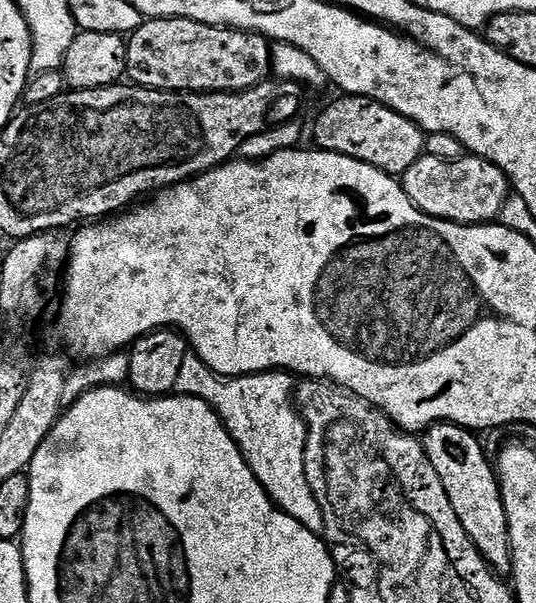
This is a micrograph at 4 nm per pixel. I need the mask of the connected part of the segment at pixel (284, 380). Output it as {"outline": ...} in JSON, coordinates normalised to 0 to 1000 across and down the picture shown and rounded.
{"outline":[[[351,589],[338,609],[338,624],[330,629],[326,652],[345,658],[366,658],[382,667],[409,690],[412,701],[442,735],[450,755],[461,763],[461,773],[468,776],[493,814],[506,823],[507,831],[576,881],[601,886],[608,864],[603,859],[601,841],[593,837],[586,816],[578,813],[569,784],[575,708],[565,687],[554,677],[547,648],[543,655],[543,632],[545,620],[534,615],[472,619],[466,625],[410,625],[375,594]]]}

